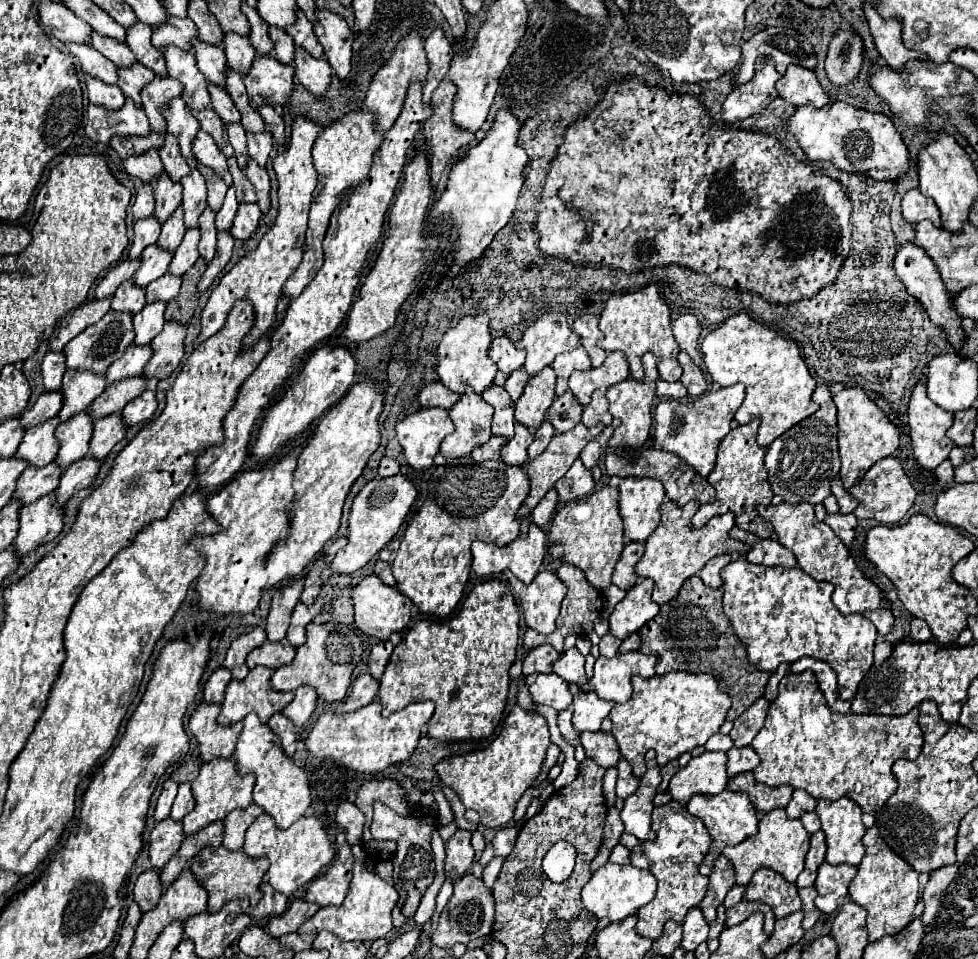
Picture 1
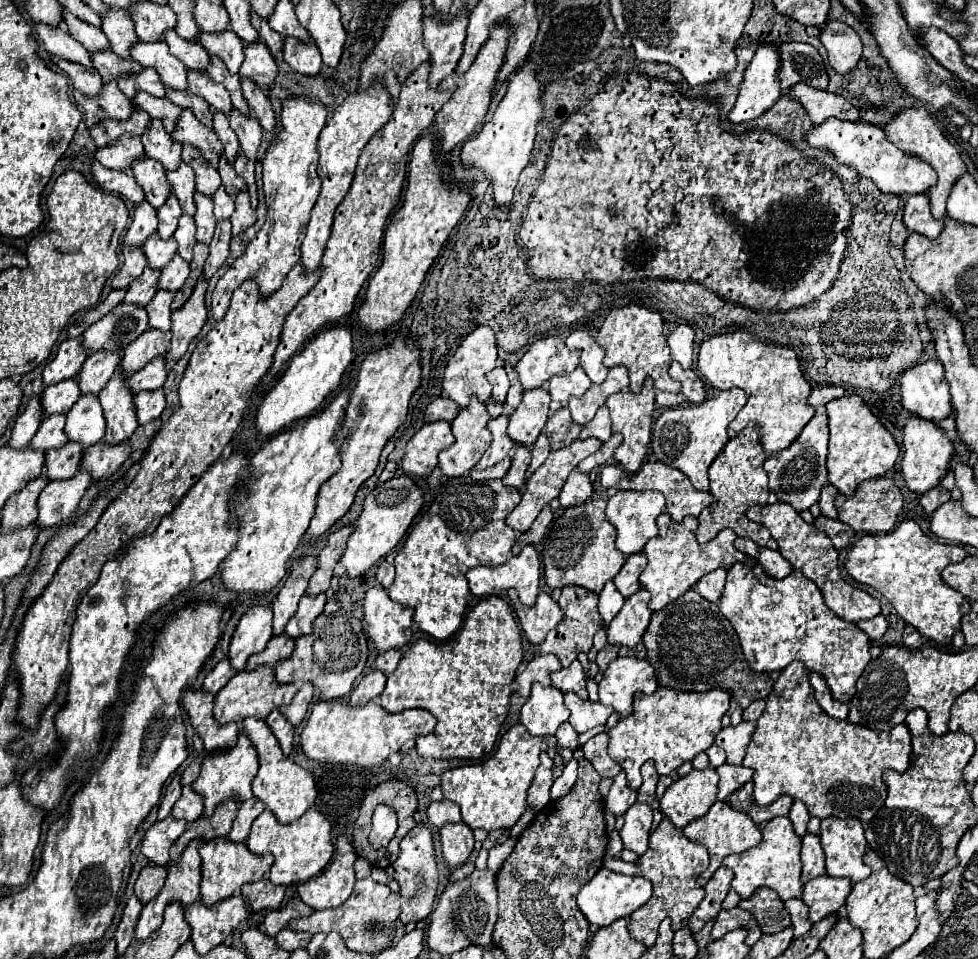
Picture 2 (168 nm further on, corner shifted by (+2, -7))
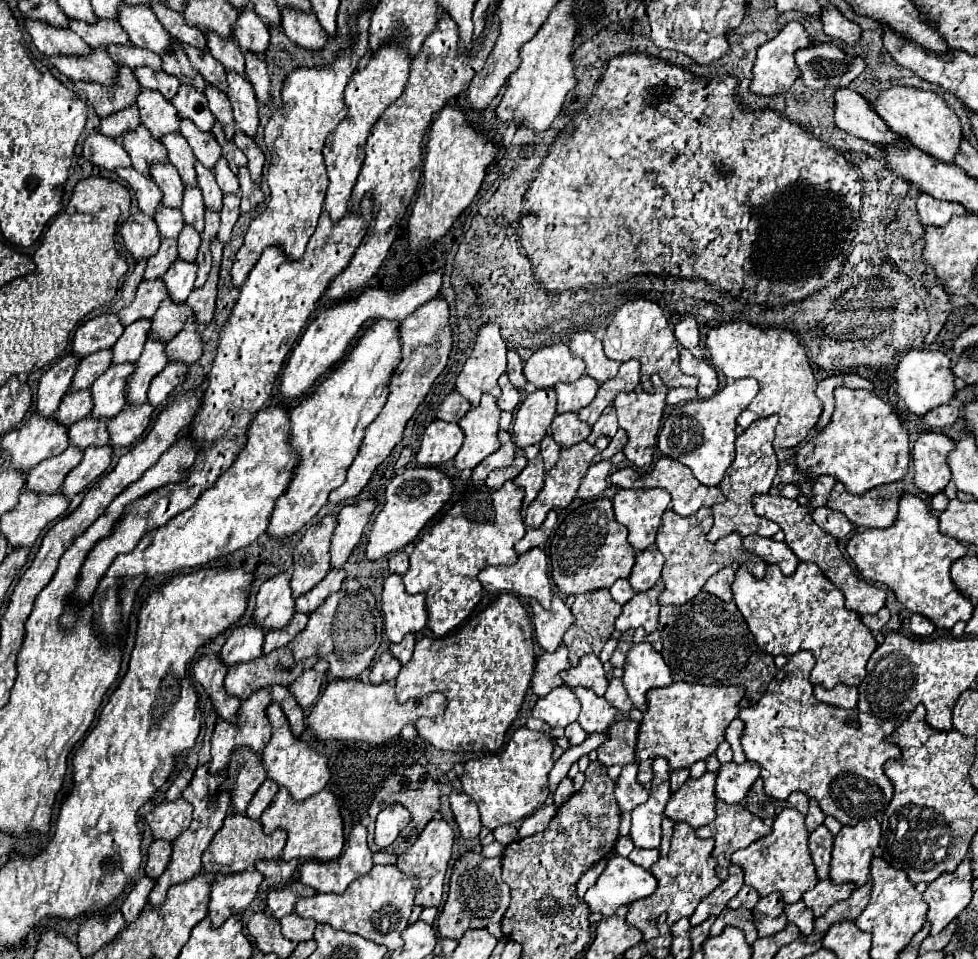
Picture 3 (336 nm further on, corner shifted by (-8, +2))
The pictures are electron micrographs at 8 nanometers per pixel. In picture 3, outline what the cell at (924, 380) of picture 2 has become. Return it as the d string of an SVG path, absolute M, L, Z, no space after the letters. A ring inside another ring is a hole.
M909 350L895 368L895 380L897 380L897 392L905 400L907 408L923 416L927 410L933 410L935 406L951 402L951 394L955 394L951 370L949 370L949 358L941 352L927 352L927 350Z

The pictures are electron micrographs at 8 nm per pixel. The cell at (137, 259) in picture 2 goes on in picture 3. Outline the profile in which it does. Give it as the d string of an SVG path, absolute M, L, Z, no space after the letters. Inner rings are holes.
M141 210L127 218L127 222L121 226L121 236L135 260L149 258L151 254L155 254L155 250L159 250L161 236L157 224L151 216L141 214Z

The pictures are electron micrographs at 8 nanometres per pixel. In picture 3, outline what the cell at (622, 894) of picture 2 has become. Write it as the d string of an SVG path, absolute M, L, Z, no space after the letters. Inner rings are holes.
M617 854L607 860L607 866L595 886L587 890L585 902L591 912L611 916L619 906L651 896L655 888L657 882L649 870L635 866L629 858Z

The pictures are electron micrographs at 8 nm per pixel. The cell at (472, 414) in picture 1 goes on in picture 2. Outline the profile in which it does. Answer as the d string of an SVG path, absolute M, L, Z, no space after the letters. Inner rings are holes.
M471 399L469 407L459 411L451 423L455 443L439 453L439 467L445 475L457 477L477 465L485 449L491 445L487 421L487 407L479 399Z

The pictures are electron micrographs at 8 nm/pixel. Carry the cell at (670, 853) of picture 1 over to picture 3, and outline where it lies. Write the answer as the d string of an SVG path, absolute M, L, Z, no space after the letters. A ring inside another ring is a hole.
M677 824L673 838L671 838L671 850L669 854L661 856L653 866L651 874L657 878L657 890L643 900L635 900L629 904L627 912L627 924L635 926L643 934L643 942L649 942L659 936L659 930L655 928L655 922L661 914L667 914L667 922L673 924L683 916L691 916L697 908L697 902L713 892L721 880L715 874L715 860L711 858L713 842L701 840L695 836L695 830L689 824Z

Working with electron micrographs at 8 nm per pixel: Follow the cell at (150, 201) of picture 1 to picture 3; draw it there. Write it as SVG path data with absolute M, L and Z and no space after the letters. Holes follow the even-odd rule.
M101 132L85 138L83 158L93 162L95 166L105 168L105 170L131 166L131 160L127 158L127 152L123 150L123 146L117 140L109 138L109 136L103 136Z

